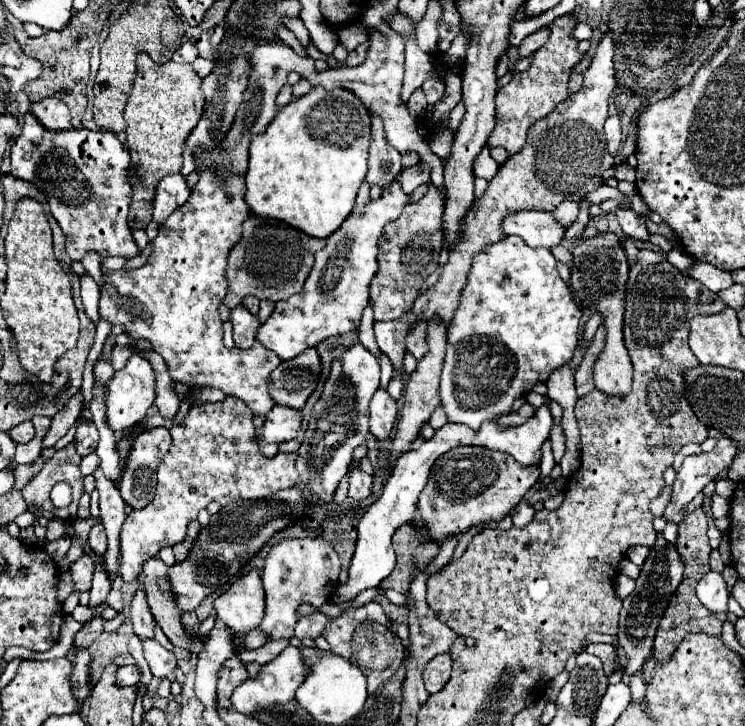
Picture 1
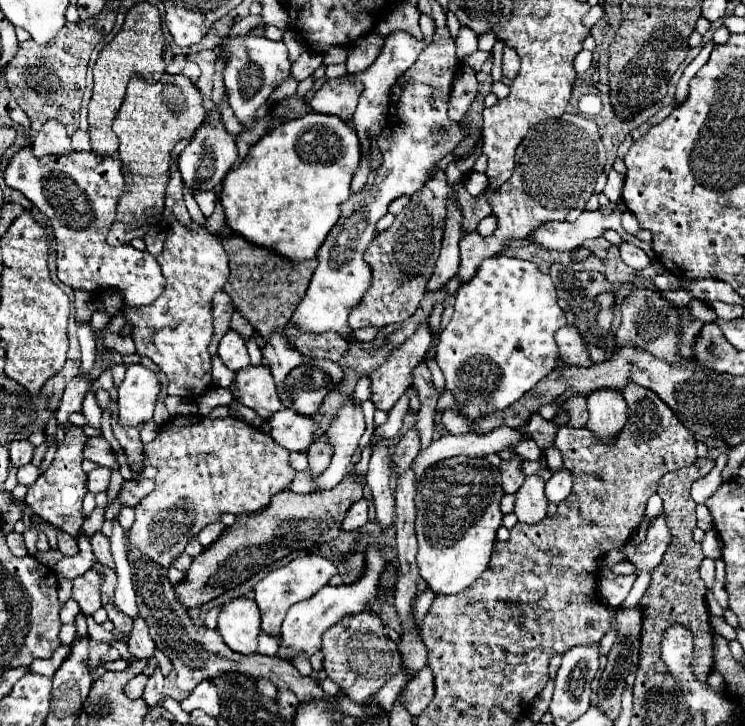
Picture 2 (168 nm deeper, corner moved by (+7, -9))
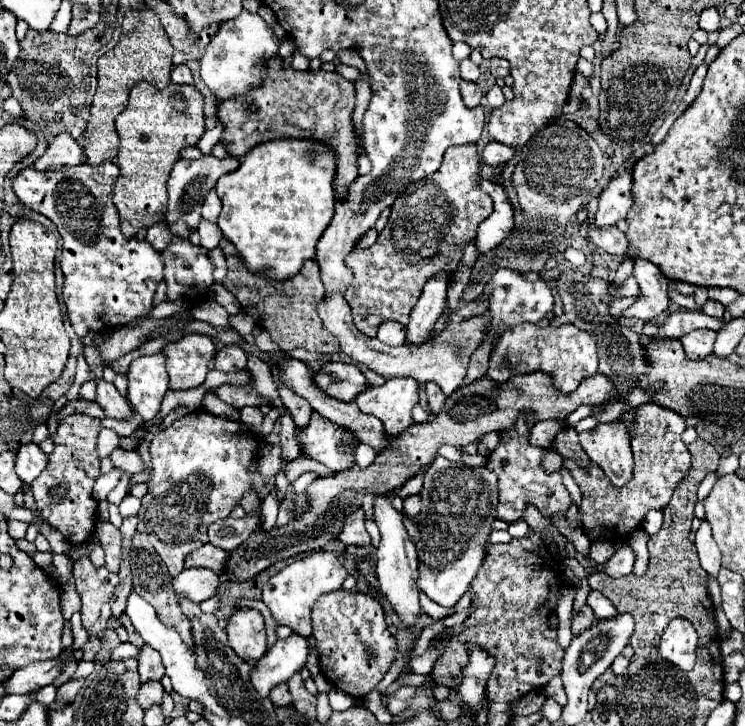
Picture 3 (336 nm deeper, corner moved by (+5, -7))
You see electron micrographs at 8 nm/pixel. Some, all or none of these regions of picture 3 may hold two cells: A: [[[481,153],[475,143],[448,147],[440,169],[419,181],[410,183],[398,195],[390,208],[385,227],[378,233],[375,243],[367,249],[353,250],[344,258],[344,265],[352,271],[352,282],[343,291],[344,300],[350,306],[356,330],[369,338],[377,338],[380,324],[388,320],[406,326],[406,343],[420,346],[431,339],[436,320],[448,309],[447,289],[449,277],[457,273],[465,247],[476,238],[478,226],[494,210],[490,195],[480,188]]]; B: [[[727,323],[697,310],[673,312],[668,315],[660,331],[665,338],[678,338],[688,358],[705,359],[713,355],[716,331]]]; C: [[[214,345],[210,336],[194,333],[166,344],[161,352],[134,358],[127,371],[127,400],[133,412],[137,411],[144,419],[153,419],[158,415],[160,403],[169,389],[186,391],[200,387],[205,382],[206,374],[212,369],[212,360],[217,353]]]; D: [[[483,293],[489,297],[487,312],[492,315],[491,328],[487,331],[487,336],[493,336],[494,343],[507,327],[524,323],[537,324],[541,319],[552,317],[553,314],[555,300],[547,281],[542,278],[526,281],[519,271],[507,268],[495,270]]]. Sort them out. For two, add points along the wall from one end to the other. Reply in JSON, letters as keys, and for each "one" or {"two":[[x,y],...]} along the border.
{"A":{"two":[[448,277],[444,273],[439,273],[423,285],[414,306],[409,312],[406,324]]},"B":{"two":[[715,332],[709,328],[696,328],[677,337]]},"C":{"two":[[160,352],[165,359],[169,388]]},"D":"one"}

